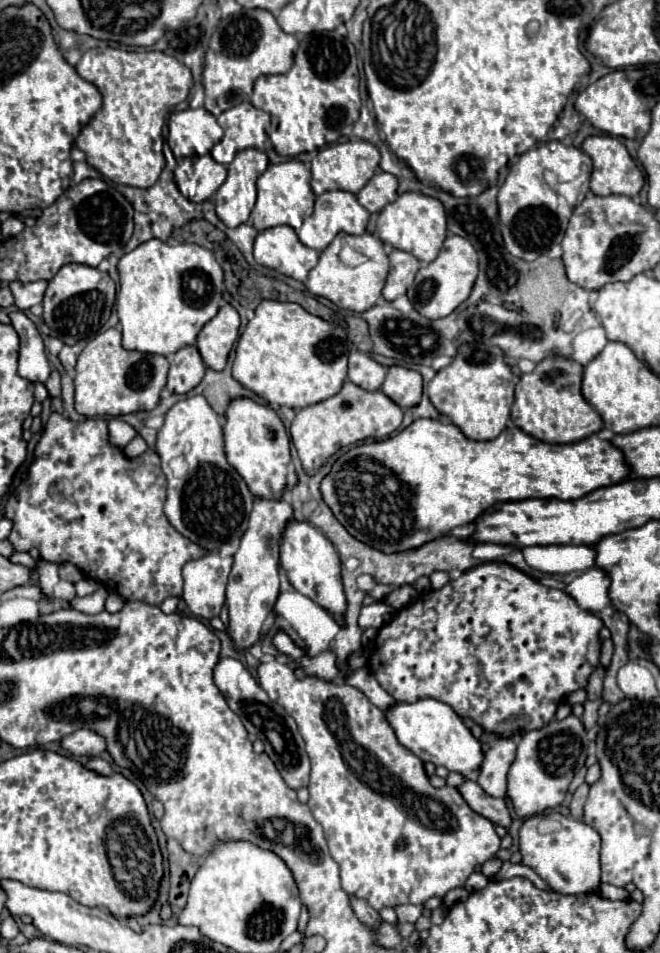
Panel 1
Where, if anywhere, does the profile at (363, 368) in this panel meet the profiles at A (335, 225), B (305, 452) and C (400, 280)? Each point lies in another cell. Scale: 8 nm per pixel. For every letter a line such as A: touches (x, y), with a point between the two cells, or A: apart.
A: apart
B: touches (362, 387)
C: apart

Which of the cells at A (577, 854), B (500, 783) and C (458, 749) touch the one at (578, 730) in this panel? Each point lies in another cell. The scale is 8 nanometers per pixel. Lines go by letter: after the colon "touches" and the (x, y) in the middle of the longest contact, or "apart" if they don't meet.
A: touches (539, 813)
B: touches (508, 770)
C: apart

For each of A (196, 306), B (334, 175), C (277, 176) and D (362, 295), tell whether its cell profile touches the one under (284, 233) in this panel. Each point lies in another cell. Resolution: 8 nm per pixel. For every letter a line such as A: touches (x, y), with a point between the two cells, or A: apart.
A: apart
B: apart
C: touches (277, 225)
D: touches (316, 263)

